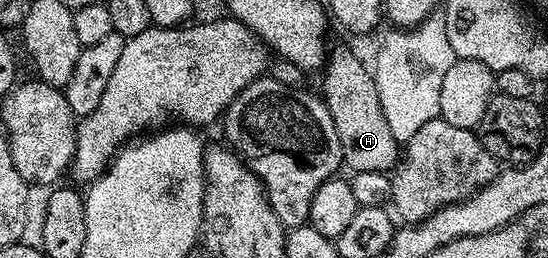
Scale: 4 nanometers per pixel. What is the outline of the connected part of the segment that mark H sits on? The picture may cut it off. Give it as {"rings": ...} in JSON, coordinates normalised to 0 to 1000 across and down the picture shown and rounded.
{"rings":[[[609,171],[599,202],[586,295],[589,295],[586,360],[615,500],[628,643],[637,647],[635,659],[646,671],[712,667],[726,636],[732,585],[728,566],[724,570],[726,535],[703,461],[682,287],[672,275],[633,178]]]}

